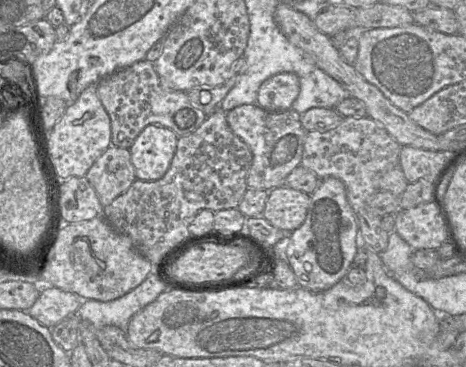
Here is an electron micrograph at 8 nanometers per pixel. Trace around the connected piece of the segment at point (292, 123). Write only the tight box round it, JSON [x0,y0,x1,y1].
[226,103,307,190]

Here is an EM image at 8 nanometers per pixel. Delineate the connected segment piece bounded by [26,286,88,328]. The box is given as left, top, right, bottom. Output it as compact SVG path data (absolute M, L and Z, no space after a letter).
M45 286L37 301L26 312L42 325L52 328L75 314L86 301L75 293Z

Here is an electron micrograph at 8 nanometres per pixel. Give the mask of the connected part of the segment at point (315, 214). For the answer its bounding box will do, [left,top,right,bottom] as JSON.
[281,177,363,292]

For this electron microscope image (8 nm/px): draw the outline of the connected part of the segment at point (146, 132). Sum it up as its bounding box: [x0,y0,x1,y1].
[129,124,178,181]

